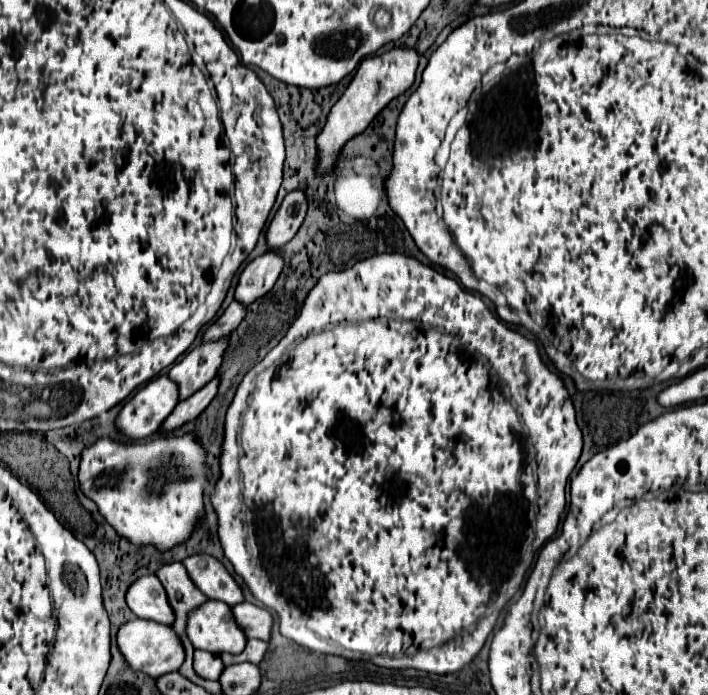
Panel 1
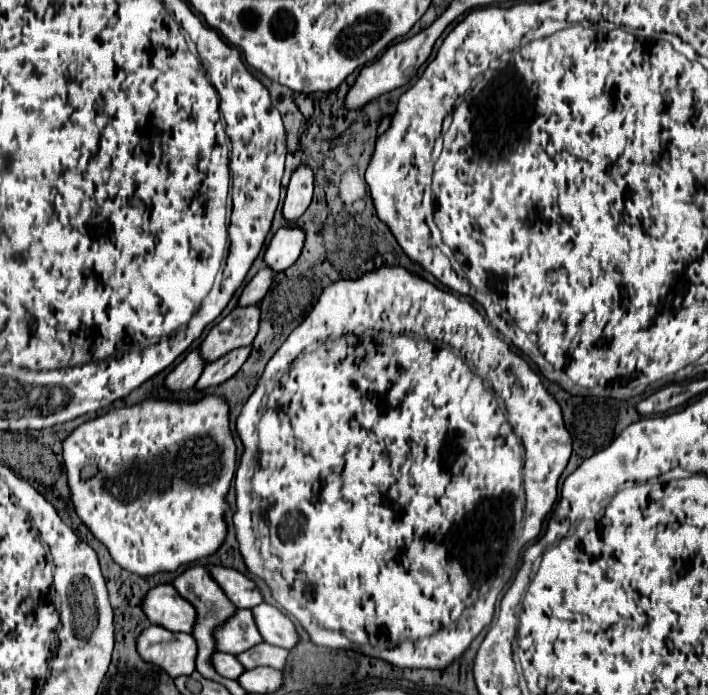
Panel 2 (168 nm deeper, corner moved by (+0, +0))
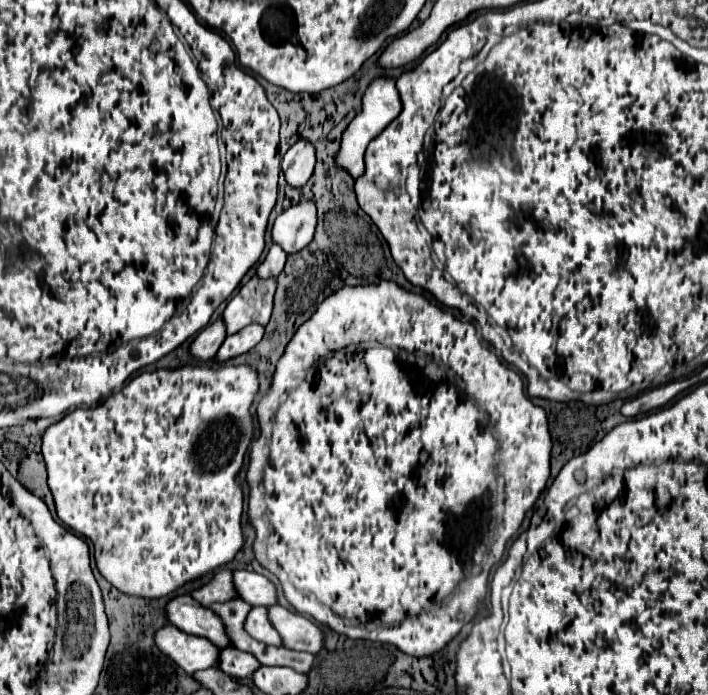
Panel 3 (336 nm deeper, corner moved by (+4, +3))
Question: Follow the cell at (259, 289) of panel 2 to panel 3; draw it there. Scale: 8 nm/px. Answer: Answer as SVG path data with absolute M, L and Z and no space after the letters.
M272 244L266 258L262 260L262 264L258 266L258 276L278 276L284 268L284 262L286 262L286 252L280 250L280 244Z

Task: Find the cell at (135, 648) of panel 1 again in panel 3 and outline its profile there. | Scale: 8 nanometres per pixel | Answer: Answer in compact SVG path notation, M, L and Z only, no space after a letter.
M172 624L156 632L156 646L188 674L220 666L220 648L216 648L210 640L202 636L192 636L176 630Z

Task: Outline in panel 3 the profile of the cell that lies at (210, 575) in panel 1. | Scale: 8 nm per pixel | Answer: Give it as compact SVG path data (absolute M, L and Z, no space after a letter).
M236 570L234 584L236 584L238 594L252 606L274 606L278 602L274 582L270 582L262 574L248 572L248 570Z

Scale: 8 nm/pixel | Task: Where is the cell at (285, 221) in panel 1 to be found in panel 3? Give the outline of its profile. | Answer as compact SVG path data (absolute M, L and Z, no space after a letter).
M306 140L294 142L282 160L282 170L286 174L288 184L290 186L306 184L314 172L314 162L316 162L316 150L312 142Z

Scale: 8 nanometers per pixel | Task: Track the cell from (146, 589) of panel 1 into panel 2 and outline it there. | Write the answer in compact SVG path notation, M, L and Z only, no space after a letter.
M156 585L142 599L142 611L150 623L162 625L168 631L190 633L196 611L184 601L172 585Z

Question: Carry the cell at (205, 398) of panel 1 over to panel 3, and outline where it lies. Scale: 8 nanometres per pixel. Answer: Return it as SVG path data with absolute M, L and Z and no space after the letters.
M248 324L246 328L242 328L240 332L228 336L224 340L224 344L220 346L216 358L220 362L224 362L224 360L230 360L234 356L240 356L240 354L248 352L250 348L254 348L262 340L262 336L264 336L264 326L260 326L260 324L258 326L256 324Z

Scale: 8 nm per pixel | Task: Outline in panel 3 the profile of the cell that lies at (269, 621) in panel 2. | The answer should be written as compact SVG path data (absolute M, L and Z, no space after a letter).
M270 606L270 620L290 650L318 654L324 648L324 632L306 616L292 612L284 606Z

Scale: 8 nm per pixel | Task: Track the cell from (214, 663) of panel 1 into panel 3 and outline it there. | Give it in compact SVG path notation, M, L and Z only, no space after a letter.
M230 646L220 654L220 668L232 678L248 678L260 668L260 662L252 654L240 652L238 648Z

